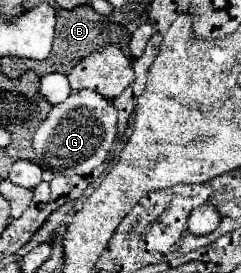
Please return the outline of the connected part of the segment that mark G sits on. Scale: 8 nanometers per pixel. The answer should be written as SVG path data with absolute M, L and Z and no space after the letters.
M83 89L71 93L63 103L55 105L41 127L37 127L33 135L33 147L37 151L35 161L43 169L51 169L61 175L87 175L105 161L115 139L117 109L103 95Z

